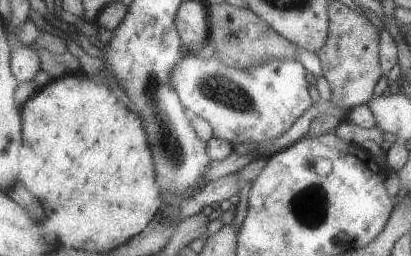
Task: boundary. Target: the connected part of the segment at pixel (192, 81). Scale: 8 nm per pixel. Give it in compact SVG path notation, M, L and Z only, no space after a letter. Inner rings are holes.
M185 51L182 60L172 72L172 86L188 112L202 117L210 124L214 136L226 139L232 144L260 144L288 132L299 118L314 106L315 102L310 96L310 82L306 76L308 69L298 59L274 58L266 64L240 70L226 66L215 53L201 51L194 55L190 51Z

